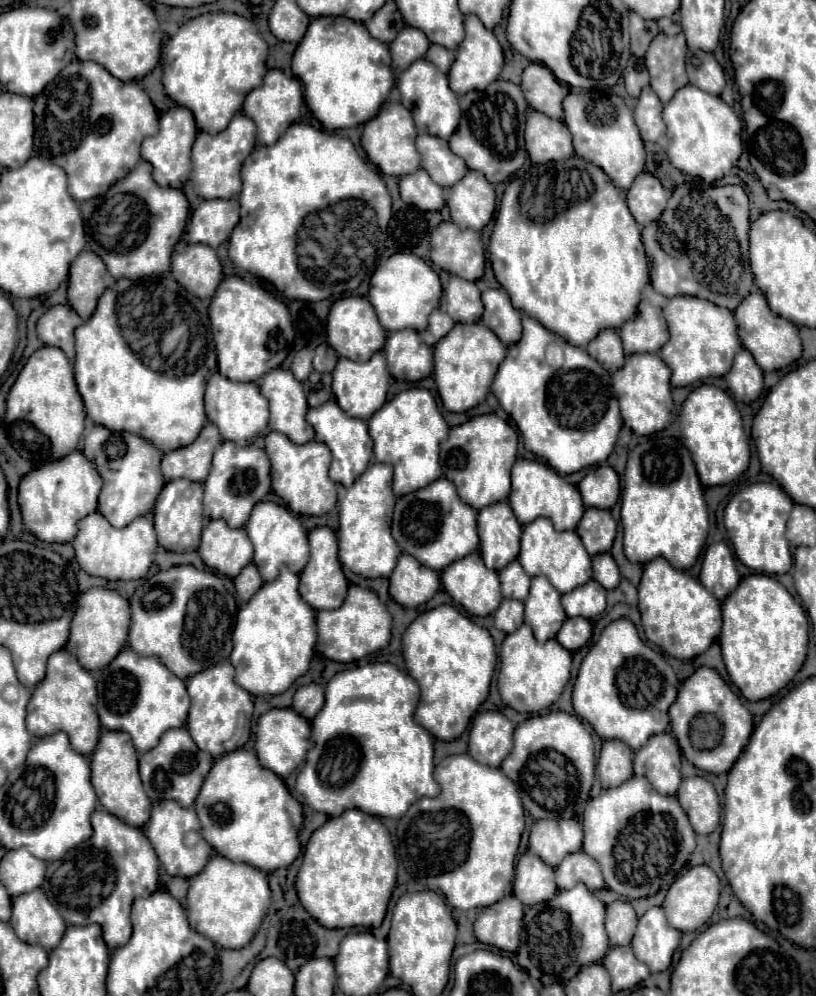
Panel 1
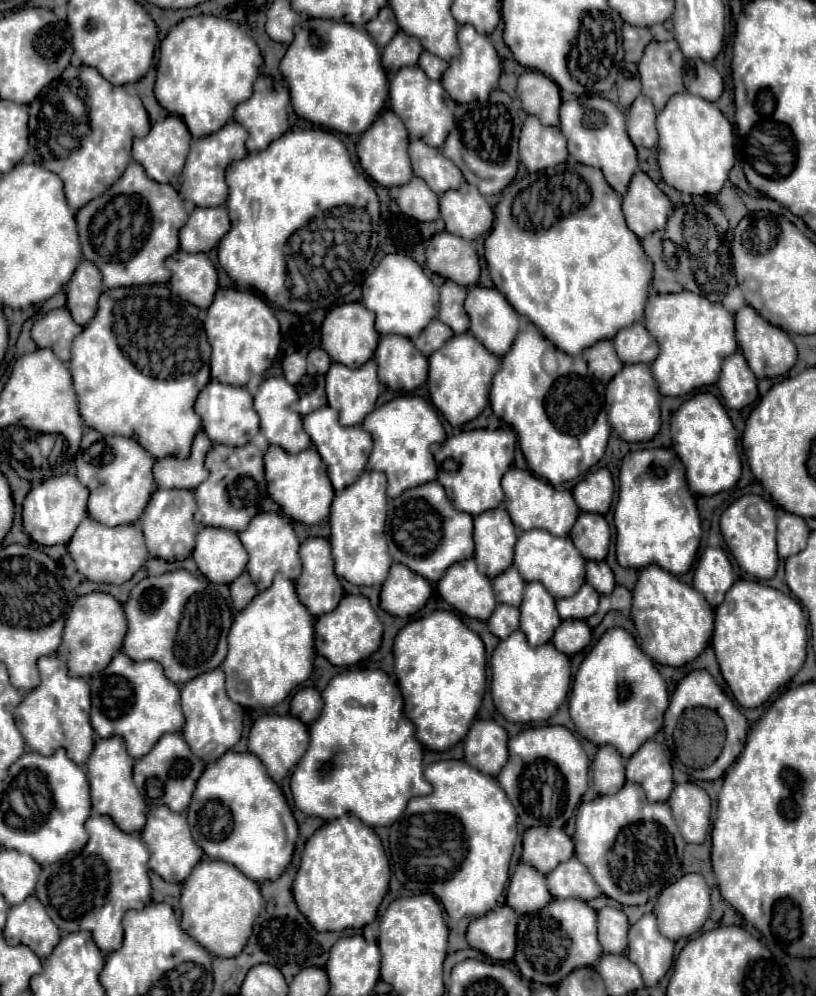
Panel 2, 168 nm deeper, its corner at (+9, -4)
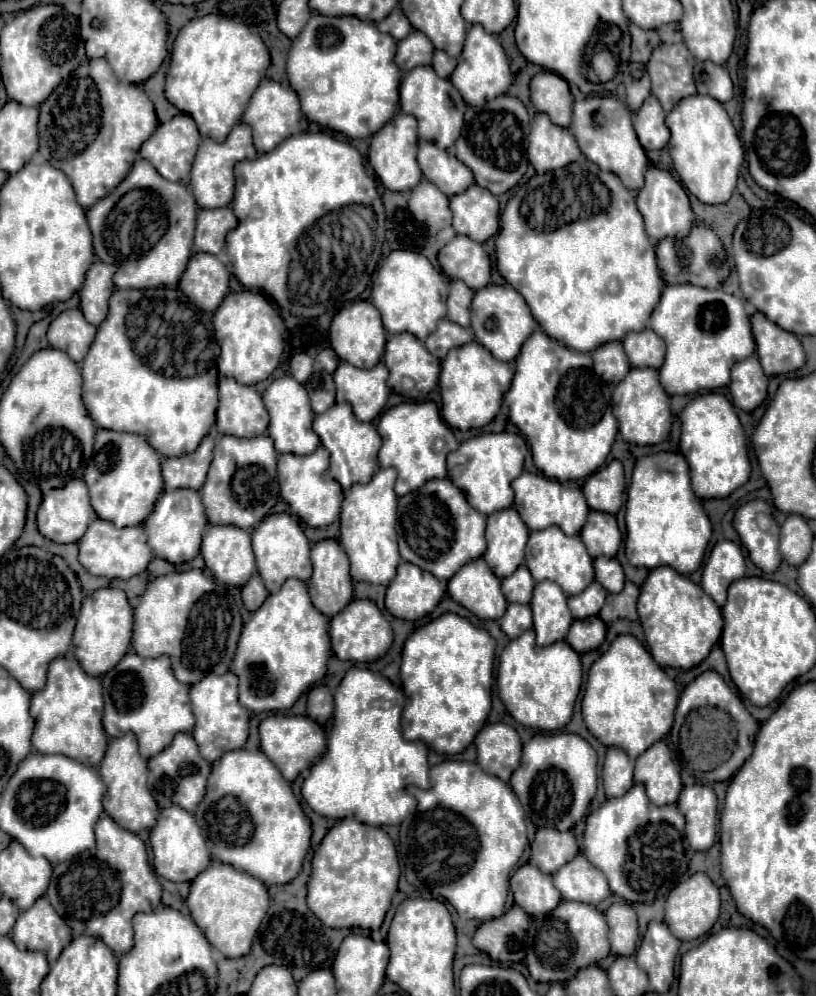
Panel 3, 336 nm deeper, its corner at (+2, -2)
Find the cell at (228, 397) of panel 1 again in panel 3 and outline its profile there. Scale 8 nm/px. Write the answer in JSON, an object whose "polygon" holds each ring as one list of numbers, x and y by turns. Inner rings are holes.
{"polygon":[[231,377,219,381,217,431,223,435,255,437,267,431,269,415,261,395,251,385,239,385]]}

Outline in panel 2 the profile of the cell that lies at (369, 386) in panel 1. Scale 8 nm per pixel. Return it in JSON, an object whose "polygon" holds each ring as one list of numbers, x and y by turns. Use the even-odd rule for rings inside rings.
{"polygon":[[374,359,358,369,332,363,326,373,326,395,328,405,340,413,342,425,360,425,380,395]]}

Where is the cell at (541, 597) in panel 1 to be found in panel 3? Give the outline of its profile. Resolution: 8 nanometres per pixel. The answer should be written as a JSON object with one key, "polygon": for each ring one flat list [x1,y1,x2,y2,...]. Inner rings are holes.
{"polygon":[[541,581,533,591,533,629,537,633,537,645,551,645,563,641,573,615,567,607,567,595,553,581]]}

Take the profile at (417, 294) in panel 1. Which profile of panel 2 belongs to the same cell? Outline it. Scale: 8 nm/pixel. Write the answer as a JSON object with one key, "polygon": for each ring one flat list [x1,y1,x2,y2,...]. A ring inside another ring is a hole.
{"polygon":[[400,253,386,255,362,285,362,303,376,315,376,331,380,335,398,333,416,339,438,313,436,297,438,289,424,273,424,269,414,259]]}

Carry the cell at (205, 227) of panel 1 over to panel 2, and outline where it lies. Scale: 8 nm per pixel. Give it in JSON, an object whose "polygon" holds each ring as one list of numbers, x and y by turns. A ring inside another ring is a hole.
{"polygon":[[226,207,194,209,188,223,180,231,182,251,202,251,208,253,218,245,218,241,230,231,230,217]]}

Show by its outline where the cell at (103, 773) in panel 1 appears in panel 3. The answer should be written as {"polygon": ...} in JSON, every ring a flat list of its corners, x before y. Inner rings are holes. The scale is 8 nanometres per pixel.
{"polygon":[[133,733,111,739,105,759,99,767,99,775,107,785,107,793,103,797,105,813,123,829,139,833,143,829,151,829,157,823,159,807,153,795,147,789,147,761,137,751,137,739]]}

